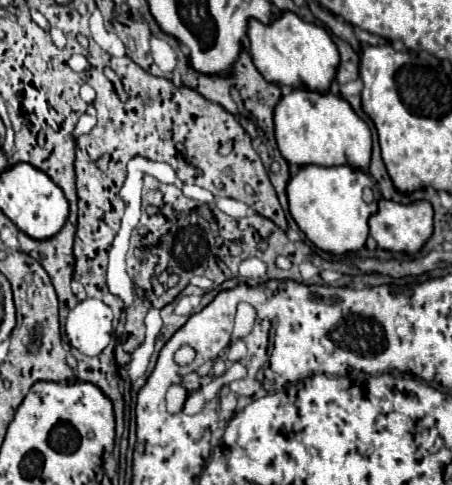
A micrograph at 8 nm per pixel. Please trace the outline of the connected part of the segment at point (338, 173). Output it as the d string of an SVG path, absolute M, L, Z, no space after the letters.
M304 165L296 175L290 177L286 185L290 215L318 249L336 255L358 251L364 247L364 241L368 237L368 217L376 209L376 201L366 203L362 197L366 187L374 187L374 181L362 169L354 169L350 165Z

